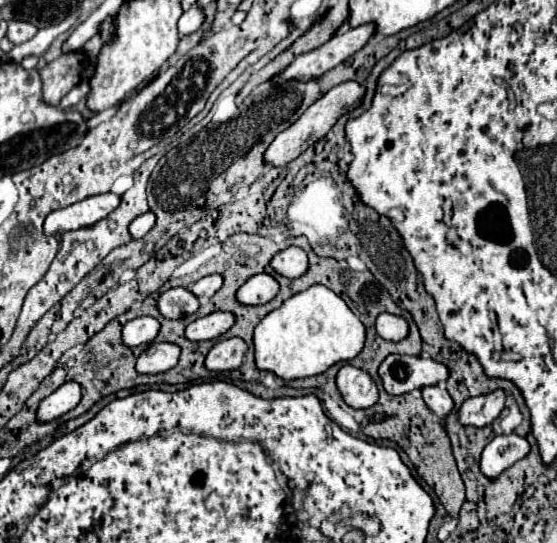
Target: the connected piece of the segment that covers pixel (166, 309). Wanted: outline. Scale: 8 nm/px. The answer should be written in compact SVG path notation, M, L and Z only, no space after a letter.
M173 287L157 299L157 309L167 319L179 319L199 309L199 299L185 287Z

